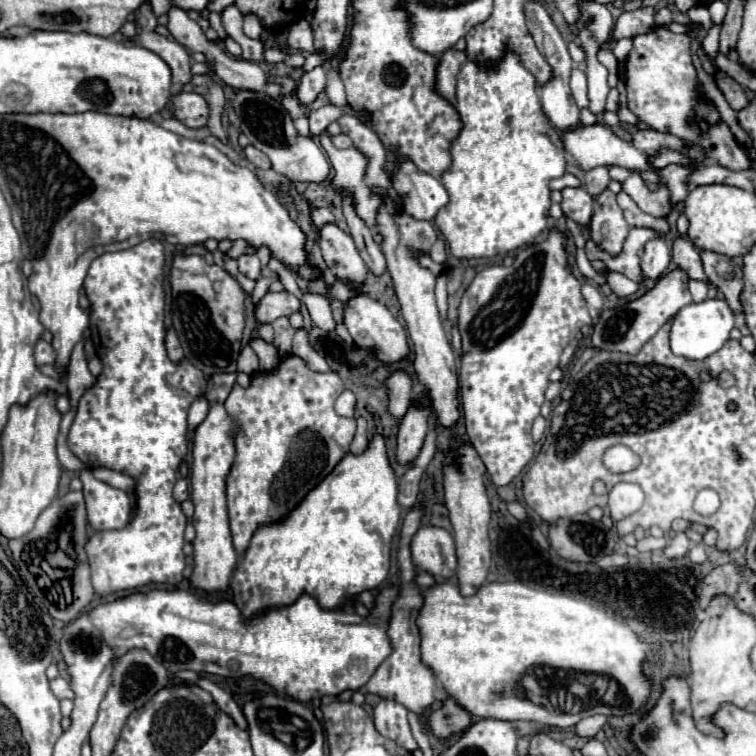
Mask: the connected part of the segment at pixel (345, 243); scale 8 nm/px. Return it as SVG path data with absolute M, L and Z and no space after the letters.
M325 223L319 227L319 247L329 271L337 279L357 283L365 281L367 267L349 233L339 229L335 223Z

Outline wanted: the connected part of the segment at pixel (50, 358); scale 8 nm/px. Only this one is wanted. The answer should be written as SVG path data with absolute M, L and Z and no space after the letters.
M41 339L41 341L35 345L33 357L35 357L35 363L37 363L37 365L53 363L53 361L55 361L55 353L53 353L51 343L47 343L47 341L43 341L43 339Z

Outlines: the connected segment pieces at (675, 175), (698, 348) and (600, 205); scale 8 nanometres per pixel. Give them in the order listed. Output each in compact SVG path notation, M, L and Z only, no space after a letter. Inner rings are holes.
M669 165L669 167L661 169L661 171L657 171L657 173L661 175L663 183L669 187L673 203L681 203L681 201L687 197L687 193L689 193L687 177L689 177L689 173L691 173L693 169L695 169L695 167L677 167L677 165Z
M715 297L715 299L705 299L701 303L691 303L675 315L671 327L671 351L675 355L695 359L695 361L705 359L715 351L719 351L729 341L729 333L733 331L733 327L735 327L733 311L729 309L725 299Z
M609 189L595 197L595 211L591 217L591 239L601 251L619 255L623 241L629 233L629 225L623 219L623 211L615 201L615 193Z

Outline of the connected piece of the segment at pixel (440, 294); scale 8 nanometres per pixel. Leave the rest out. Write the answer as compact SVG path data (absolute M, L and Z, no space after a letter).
M439 275L435 295L437 295L437 309L441 319L447 319L447 285L445 283L447 283L447 275Z

